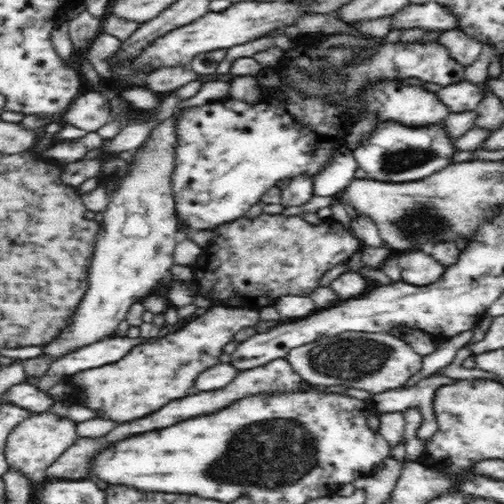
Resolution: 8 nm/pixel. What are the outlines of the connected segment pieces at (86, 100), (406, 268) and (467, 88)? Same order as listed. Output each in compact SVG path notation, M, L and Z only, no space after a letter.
M88 91L71 103L71 107L63 115L63 120L66 124L89 133L100 130L102 125L110 121L108 112L110 112L110 104L106 98L98 92Z
M420 248L416 252L402 254L397 261L402 268L402 280L416 286L426 286L440 280L446 269L434 256L420 252Z
M466 80L441 87L436 91L436 97L447 106L450 113L475 111L484 96L485 92L480 85L474 85Z

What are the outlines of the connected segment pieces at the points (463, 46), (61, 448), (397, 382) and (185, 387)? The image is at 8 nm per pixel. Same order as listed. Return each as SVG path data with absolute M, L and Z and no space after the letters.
M456 29L441 31L433 43L446 48L449 56L464 67L470 66L472 62L478 60L480 52L482 52L481 43Z
M35 413L20 422L8 434L4 446L4 458L8 471L16 471L29 479L42 474L59 456L64 454L78 439L76 423L50 413Z
M342 332L292 349L286 355L296 374L316 386L359 388L370 394L402 388L422 370L423 357L399 337L388 333Z
M214 304L207 309L205 314L202 314L194 322L186 324L176 334L167 334L156 342L150 340L150 344L136 345L136 348L132 348L130 354L126 354L122 360L118 360L114 364L106 364L106 366L100 366L100 368L90 368L86 372L78 372L78 374L70 376L70 382L74 378L74 388L76 388L74 402L90 408L90 410L96 412L96 416L102 419L114 422L130 422L130 420L144 418L144 416L160 410L162 406L166 406L168 402L172 402L176 398L188 396L190 388L194 386L196 376L200 372L204 372L206 368L218 364L218 356L222 354L222 348L232 340L232 336L242 328L253 328L259 321L259 312L255 309L227 307L220 304Z

